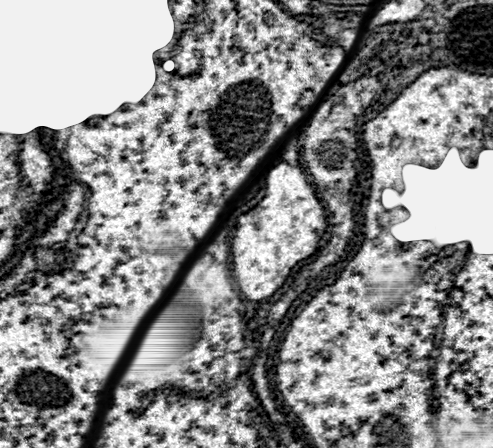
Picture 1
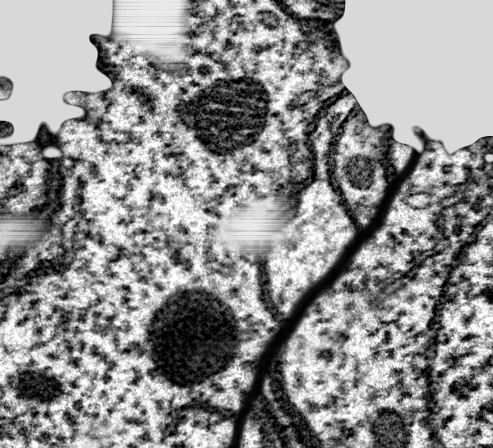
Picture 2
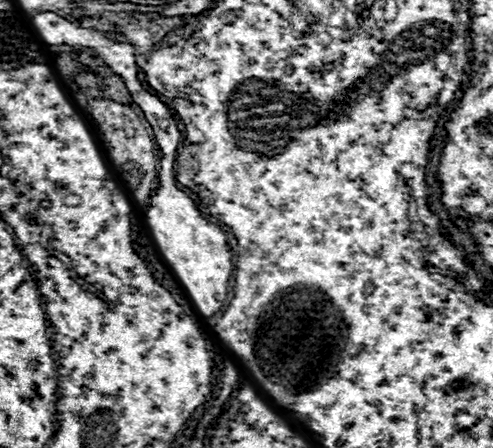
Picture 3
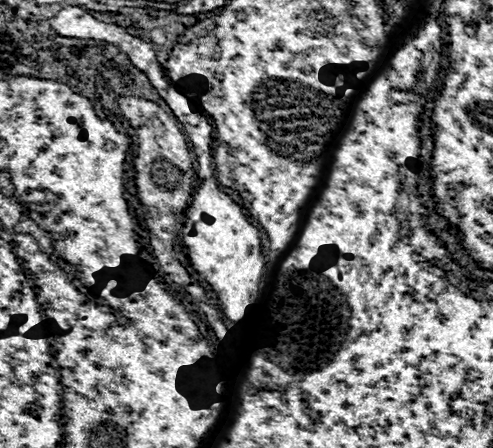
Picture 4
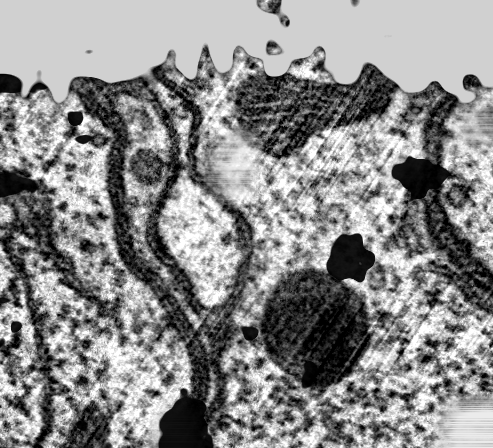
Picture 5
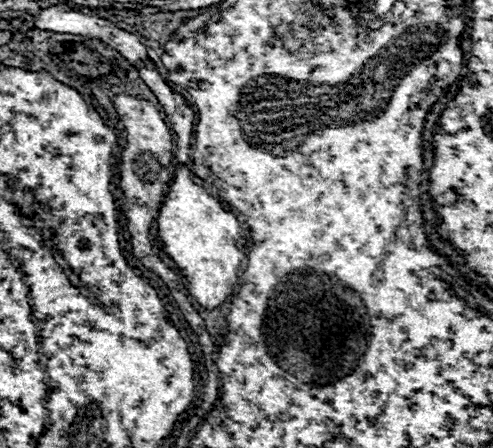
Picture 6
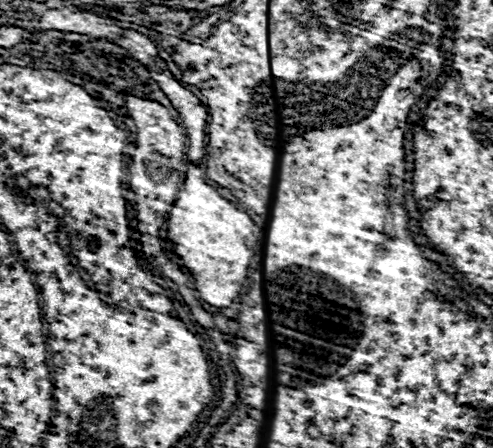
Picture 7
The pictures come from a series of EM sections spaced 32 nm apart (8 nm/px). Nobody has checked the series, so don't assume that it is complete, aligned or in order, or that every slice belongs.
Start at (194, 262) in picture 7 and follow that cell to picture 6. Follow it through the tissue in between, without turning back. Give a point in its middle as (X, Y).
(202, 241)

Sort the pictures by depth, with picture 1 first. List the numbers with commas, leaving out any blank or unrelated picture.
1, 2, 3, 4, 5, 6, 7

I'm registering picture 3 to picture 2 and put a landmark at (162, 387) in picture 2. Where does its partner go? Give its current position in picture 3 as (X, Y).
(325, 391)

